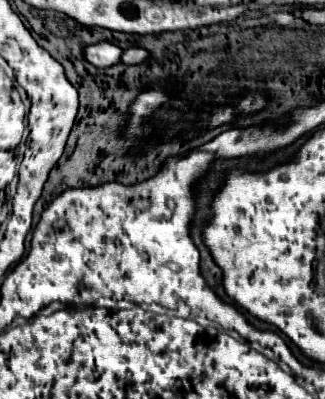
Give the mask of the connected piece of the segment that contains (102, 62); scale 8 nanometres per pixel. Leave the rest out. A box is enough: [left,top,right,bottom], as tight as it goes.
[84,42,122,68]

